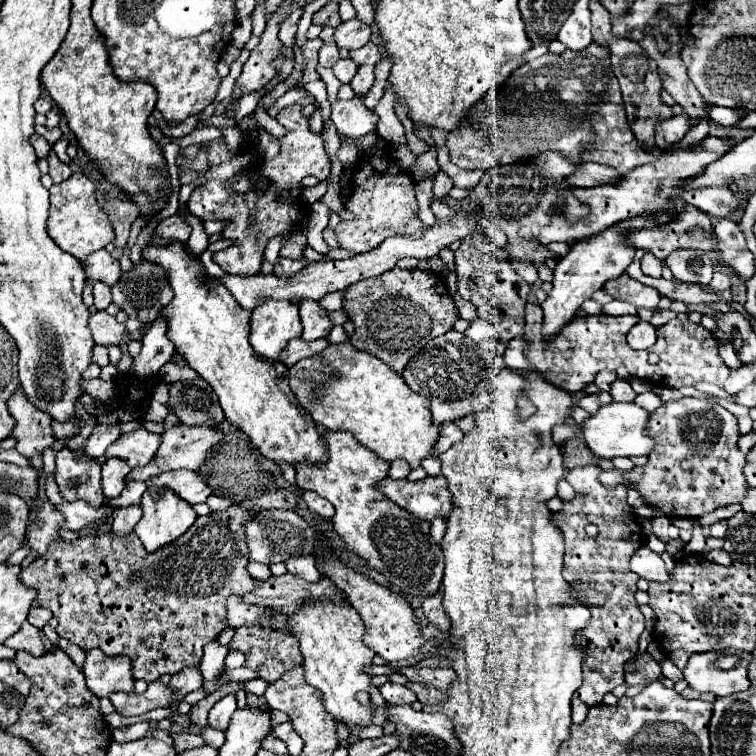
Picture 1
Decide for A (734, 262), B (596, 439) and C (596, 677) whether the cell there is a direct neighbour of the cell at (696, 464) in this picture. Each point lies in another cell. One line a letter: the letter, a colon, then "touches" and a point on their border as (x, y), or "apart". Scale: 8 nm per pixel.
A: apart
B: touches (649, 435)
C: touches (608, 486)

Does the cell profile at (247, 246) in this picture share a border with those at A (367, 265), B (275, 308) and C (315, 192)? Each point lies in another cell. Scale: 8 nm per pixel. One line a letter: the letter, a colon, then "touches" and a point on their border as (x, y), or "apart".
A: touches (242, 275)
B: apart
C: touches (302, 198)

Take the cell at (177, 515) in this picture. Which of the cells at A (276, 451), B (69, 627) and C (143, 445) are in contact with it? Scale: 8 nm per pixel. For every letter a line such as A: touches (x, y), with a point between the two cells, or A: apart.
A: apart
B: touches (165, 543)
C: apart

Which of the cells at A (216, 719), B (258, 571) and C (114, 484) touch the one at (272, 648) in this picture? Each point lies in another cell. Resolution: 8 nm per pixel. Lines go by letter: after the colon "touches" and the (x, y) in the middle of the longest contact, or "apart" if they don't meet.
A: apart
B: apart
C: apart

